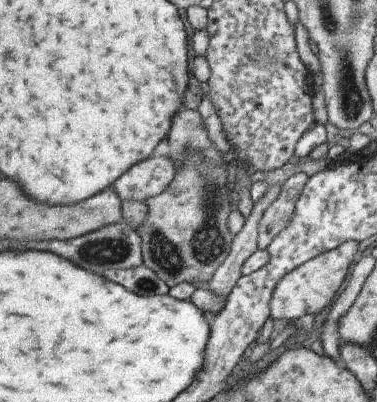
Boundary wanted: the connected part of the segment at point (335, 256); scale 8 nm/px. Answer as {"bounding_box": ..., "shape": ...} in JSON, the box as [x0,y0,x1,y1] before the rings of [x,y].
{"bounding_box":[269,241,356,320],"shape":[[[345,241],[337,248],[321,253],[288,272],[273,289],[269,301],[269,316],[272,319],[294,320],[303,317],[305,314],[316,316],[323,313],[329,308],[336,290],[346,276],[346,270],[352,258],[355,257],[356,246],[355,241]]]}

